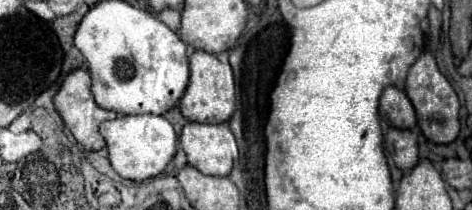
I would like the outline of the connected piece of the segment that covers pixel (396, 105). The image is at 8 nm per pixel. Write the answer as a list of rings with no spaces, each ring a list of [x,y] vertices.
[[[393,85],[383,91],[381,101],[379,101],[379,113],[385,115],[385,121],[391,127],[413,129],[417,123],[415,109],[413,109],[407,93],[403,89],[393,87]]]

